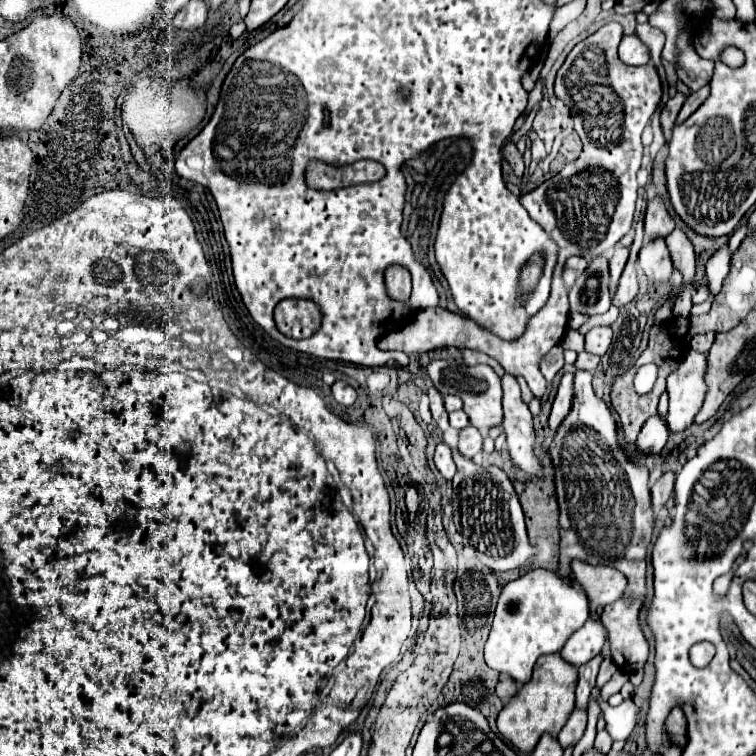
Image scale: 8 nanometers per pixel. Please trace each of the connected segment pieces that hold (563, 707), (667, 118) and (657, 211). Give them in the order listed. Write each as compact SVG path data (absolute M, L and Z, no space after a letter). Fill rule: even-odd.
M545 655L537 659L533 677L521 687L521 691L501 709L497 717L497 729L507 741L511 741L519 751L531 753L543 733L557 737L569 713L575 709L575 685L577 669L561 659L561 655Z
M677 93L677 95L675 95L673 99L669 99L667 105L663 107L663 111L661 111L661 127L663 127L663 131L665 131L665 137L671 137L671 129L673 129L673 125L675 125L675 119L677 119L677 113L679 113L683 101L685 101L685 97L683 97L681 93Z
M655 195L649 199L647 213L645 213L645 239L653 237L667 237L675 229L675 221L669 215L663 199Z

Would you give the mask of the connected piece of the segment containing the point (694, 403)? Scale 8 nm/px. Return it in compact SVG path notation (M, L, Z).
M689 351L681 361L679 369L667 379L667 395L669 395L669 413L667 427L669 433L681 433L691 423L701 403L705 399L705 355L697 351Z

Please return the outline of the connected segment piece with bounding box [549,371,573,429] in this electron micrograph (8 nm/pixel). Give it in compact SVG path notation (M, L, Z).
M567 371L561 377L561 383L559 383L553 407L551 407L551 415L549 415L549 427L551 429L557 429L561 425L561 421L565 419L567 409L571 405L571 399L573 399L573 373Z

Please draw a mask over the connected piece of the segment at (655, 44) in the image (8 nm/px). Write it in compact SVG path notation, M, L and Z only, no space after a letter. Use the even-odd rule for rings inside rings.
M639 23L635 35L637 35L645 45L647 45L649 55L651 55L651 63L655 65L655 69L657 69L659 75L663 77L661 51L663 51L663 45L665 45L665 35L663 35L657 27L653 27L653 25L649 25L649 23Z

